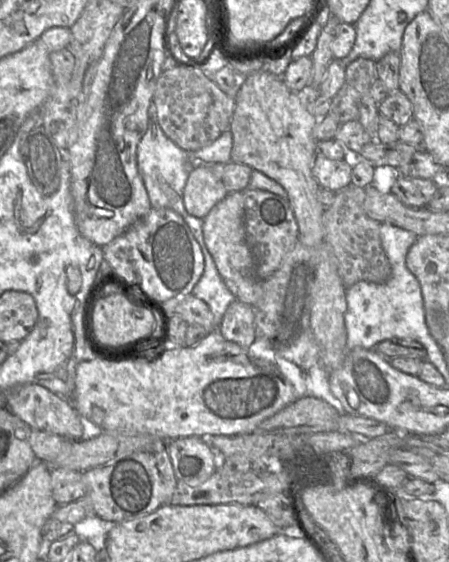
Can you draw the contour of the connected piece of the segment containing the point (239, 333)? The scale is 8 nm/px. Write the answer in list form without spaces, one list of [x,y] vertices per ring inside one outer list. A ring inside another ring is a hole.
[[[235,300],[226,309],[218,330],[224,339],[248,349],[256,337],[254,308]]]

